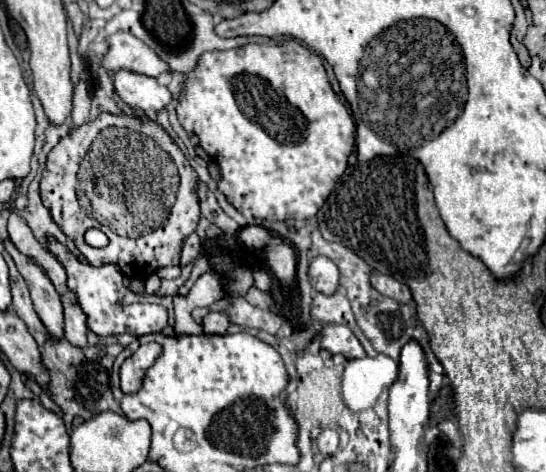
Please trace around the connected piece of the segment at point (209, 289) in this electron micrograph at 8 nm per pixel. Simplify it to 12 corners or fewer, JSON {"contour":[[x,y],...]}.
{"contour":[[208,271],[188,295],[174,295],[178,335],[200,335],[190,311],[224,297],[222,277]]}

